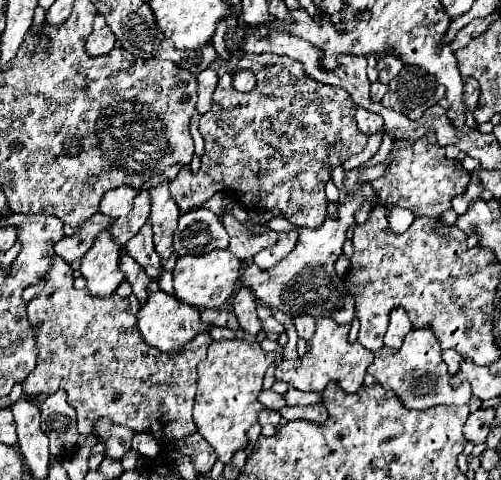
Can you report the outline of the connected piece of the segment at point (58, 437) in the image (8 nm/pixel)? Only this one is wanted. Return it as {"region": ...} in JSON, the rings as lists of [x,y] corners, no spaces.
{"region":[[[59,389],[41,405],[41,429],[51,441],[51,455],[65,459],[77,445],[77,419],[73,407],[67,403],[67,391]]]}

